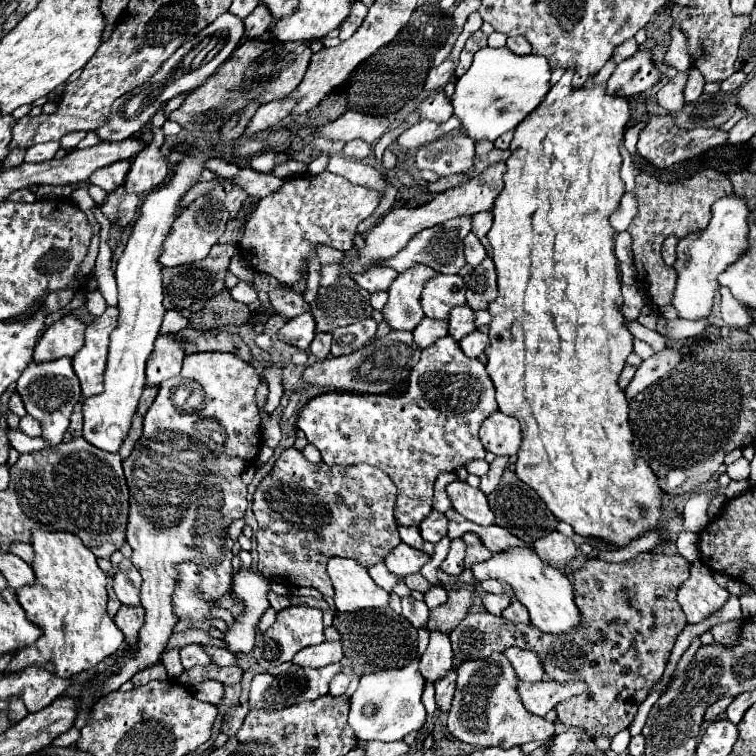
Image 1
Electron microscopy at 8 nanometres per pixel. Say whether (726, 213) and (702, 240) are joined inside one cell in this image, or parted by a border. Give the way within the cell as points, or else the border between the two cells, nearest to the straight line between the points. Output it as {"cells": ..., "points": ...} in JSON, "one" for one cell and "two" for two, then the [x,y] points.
{"cells":"one","points":[[722,234]]}

